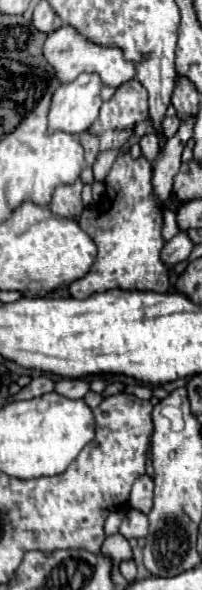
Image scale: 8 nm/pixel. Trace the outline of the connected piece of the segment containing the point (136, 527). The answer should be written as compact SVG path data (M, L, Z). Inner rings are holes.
M130 509L120 525L120 533L126 539L140 539L148 535L148 517L136 509Z

